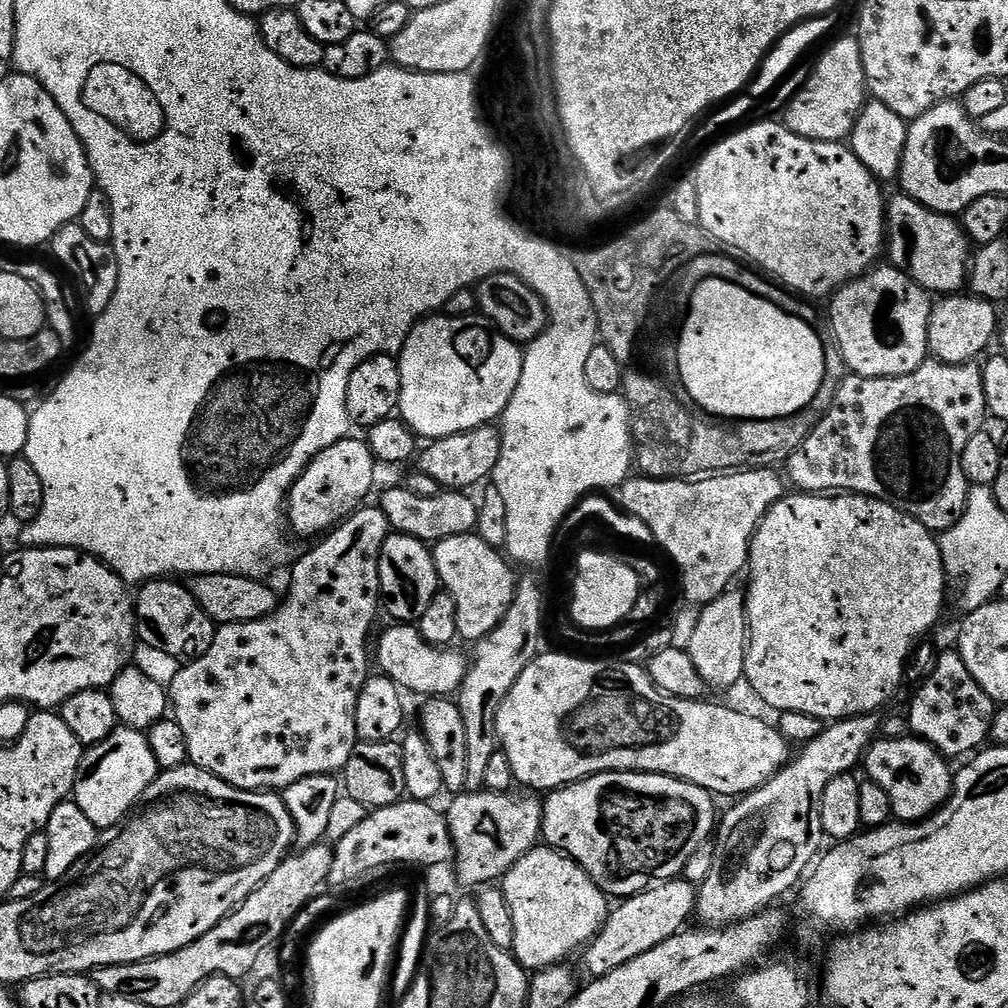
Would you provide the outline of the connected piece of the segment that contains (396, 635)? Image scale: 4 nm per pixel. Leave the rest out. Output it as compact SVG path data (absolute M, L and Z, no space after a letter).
M396 622L391 626L393 628L386 629L380 641L374 644L374 660L380 663L379 671L383 675L389 676L397 688L405 693L413 692L419 698L448 698L459 693L468 673L470 660L467 655L455 652L457 649L452 646L439 648L426 642L416 624Z

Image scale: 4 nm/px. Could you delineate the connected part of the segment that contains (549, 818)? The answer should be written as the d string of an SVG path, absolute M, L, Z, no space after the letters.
M603 772L547 793L542 800L544 817L540 830L543 843L580 865L605 896L627 898L645 892L654 882L675 880L683 873L690 854L709 843L717 827L715 802L713 793L673 776L661 776L658 772Z

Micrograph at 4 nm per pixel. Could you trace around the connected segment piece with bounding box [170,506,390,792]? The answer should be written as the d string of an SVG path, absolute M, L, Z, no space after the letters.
M379 506L361 507L359 510L352 513L347 520L336 525L335 528L331 529L319 542L316 544L300 561L296 564L296 569L292 572L292 585L288 588L288 596L286 592L286 599L281 603L280 607L276 609L265 620L255 620L254 622L242 622L241 624L222 624L217 627L216 633L214 634L214 642L210 642L210 650L206 650L201 656L196 657L195 660L189 660L183 665L184 669L173 678L172 684L170 683L170 712L171 715L178 722L178 726L182 726L183 732L186 733L186 750L188 751L189 761L195 767L206 770L210 774L214 774L222 782L226 782L230 786L235 788L241 788L247 792L262 792L265 790L283 790L288 788L294 782L298 782L302 778L307 776L330 776L333 774L343 773L346 762L350 762L350 754L354 750L354 746L358 742L356 734L356 707L358 706L358 698L360 697L360 691L365 682L368 681L370 675L370 669L368 669L368 660L370 664L370 640L368 644L368 635L372 632L372 623L376 620L376 611L379 613L382 608L382 597L380 594L380 555L382 554L382 546L386 542L386 538L390 534L388 526L388 519L384 511Z

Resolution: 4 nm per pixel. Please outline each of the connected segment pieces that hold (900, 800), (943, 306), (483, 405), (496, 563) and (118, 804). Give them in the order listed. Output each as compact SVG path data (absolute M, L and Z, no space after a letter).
M905 738L903 740L877 739L868 751L864 753L862 768L865 768L867 779L878 782L886 794L890 794L892 815L900 822L919 822L932 815L941 808L952 794L953 769L948 769L949 761L937 752L931 744L919 738Z
M948 294L937 299L933 303L928 323L929 353L944 364L971 364L977 358L983 357L989 351L988 343L991 340L993 343L998 336L996 308L993 301L971 294Z
M445 314L425 316L412 328L412 333L408 335L404 347L398 353L398 359L402 374L399 419L403 420L417 437L428 442L499 421L510 398L514 398L514 390L518 390L518 382L524 369L521 345L497 332L476 314L462 317Z
M477 534L455 536L454 538L435 541L432 557L436 563L438 578L443 591L449 592L454 598L456 621L458 622L458 637L461 641L469 640L469 642L475 642L483 638L483 636L491 634L502 622L502 618L508 613L510 606L514 602L518 576L517 573L512 573L513 565L503 555L500 557L499 554L500 552L495 547L488 545Z
M118 726L110 738L91 745L85 751L76 775L74 803L86 818L90 818L90 822L94 822L97 830L109 828L144 800L144 791L156 781L157 775L156 759L154 754L150 754L147 735L138 728Z

